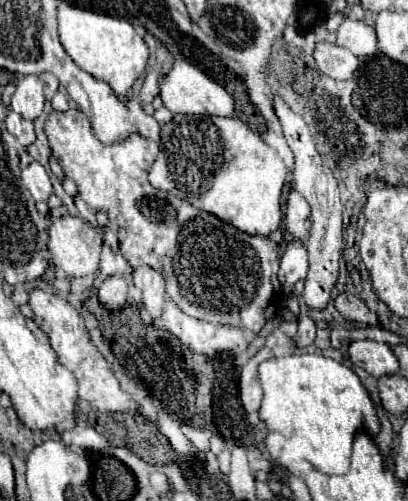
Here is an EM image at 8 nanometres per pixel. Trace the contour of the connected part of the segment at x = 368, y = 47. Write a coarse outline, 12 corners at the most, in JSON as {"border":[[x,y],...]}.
{"border":[[345,19],[337,29],[337,45],[357,57],[377,51],[375,29]]}

